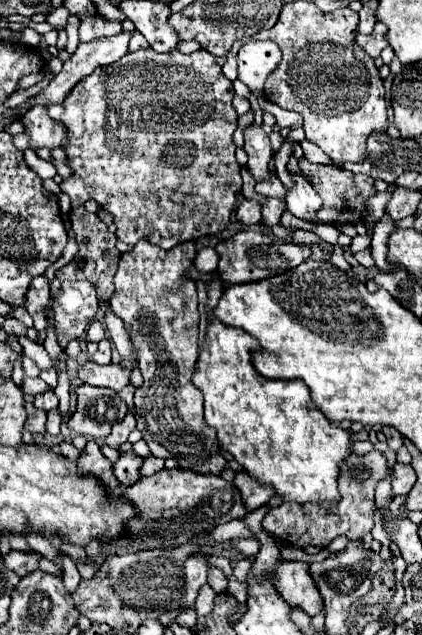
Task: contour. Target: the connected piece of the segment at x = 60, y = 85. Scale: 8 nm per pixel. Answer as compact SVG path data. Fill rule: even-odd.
M121 32L111 38L99 38L93 42L79 44L77 52L63 62L63 70L49 82L47 88L43 88L35 98L29 98L31 108L37 106L51 106L51 104L61 104L67 94L73 90L73 86L89 76L95 68L113 64L127 54L127 44L129 44L131 32Z

